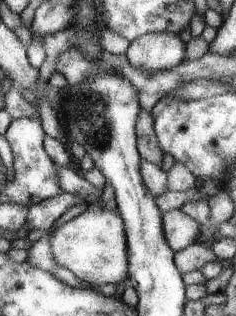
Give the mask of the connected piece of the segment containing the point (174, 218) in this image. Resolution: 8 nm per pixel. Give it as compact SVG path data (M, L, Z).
M179 209L171 210L162 215L162 233L168 247L175 253L196 244L200 223Z

